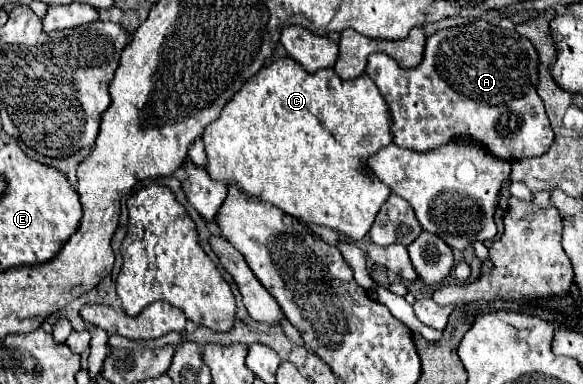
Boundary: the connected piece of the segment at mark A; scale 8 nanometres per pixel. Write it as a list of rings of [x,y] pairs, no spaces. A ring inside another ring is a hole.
[[[483,20],[439,30],[425,40],[423,60],[417,68],[401,68],[387,54],[369,54],[365,74],[377,84],[387,102],[393,144],[401,148],[427,152],[441,144],[449,144],[455,138],[469,138],[493,156],[515,162],[521,158],[543,156],[553,142],[553,130],[537,94],[537,52],[533,44],[517,32],[507,32]]]

